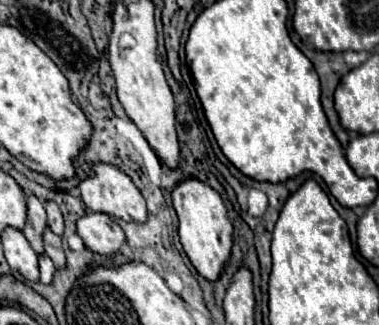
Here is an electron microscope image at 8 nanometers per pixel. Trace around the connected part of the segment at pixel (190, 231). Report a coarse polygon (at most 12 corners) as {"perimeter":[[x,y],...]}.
{"perimeter":[[195,177],[177,183],[181,245],[215,281],[233,225],[221,195]]}

